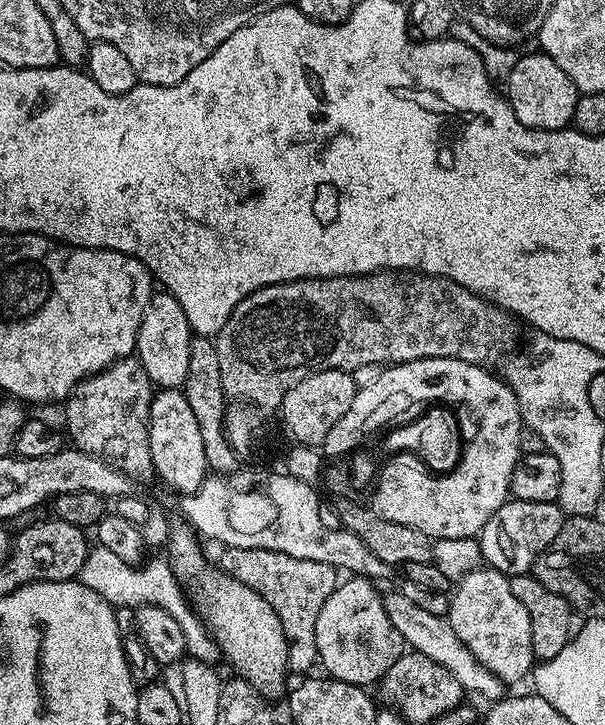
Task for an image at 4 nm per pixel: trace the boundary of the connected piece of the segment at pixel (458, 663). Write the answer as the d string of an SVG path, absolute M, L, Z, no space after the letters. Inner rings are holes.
M403 590L385 591L383 598L384 609L390 622L394 622L394 630L398 630L398 634L411 651L426 654L426 658L438 662L438 666L446 666L446 670L450 670L450 674L454 674L454 678L458 678L465 693L481 692L488 702L495 702L505 695L504 681L499 680L494 674L490 674L490 670L486 670L486 666L482 666L482 662L478 662L478 658L474 658L474 654L470 654L470 650L466 650L462 638L458 638L458 634L454 634L454 630L448 625L445 617L429 614L428 611L422 610L422 606L414 606L414 602L406 596Z

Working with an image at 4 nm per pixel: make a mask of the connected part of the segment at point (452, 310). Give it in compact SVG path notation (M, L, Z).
M386 271L371 272L368 276L291 280L259 288L238 302L214 341L225 395L260 410L276 410L285 394L311 372L342 370L352 373L360 366L391 366L426 358L454 358L492 366L495 360L503 361L517 347L519 327L512 313L474 295L453 280L426 276L422 272Z

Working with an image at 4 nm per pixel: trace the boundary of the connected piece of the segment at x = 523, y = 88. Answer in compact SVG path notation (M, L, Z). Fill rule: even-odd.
M535 50L529 56L521 55L516 61L514 70L506 78L506 99L514 110L518 122L527 128L541 128L549 132L569 127L574 118L574 106L581 93L574 82L543 50Z

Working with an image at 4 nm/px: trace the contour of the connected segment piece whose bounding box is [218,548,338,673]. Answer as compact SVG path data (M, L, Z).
M224 548L221 551L219 567L229 576L238 578L246 586L250 586L270 606L282 624L282 630L288 639L288 667L293 673L304 672L313 663L317 663L316 627L318 626L318 610L330 598L338 583L337 569L326 566L322 562L310 562L306 558L290 558L290 554L278 554L274 550L261 548Z

